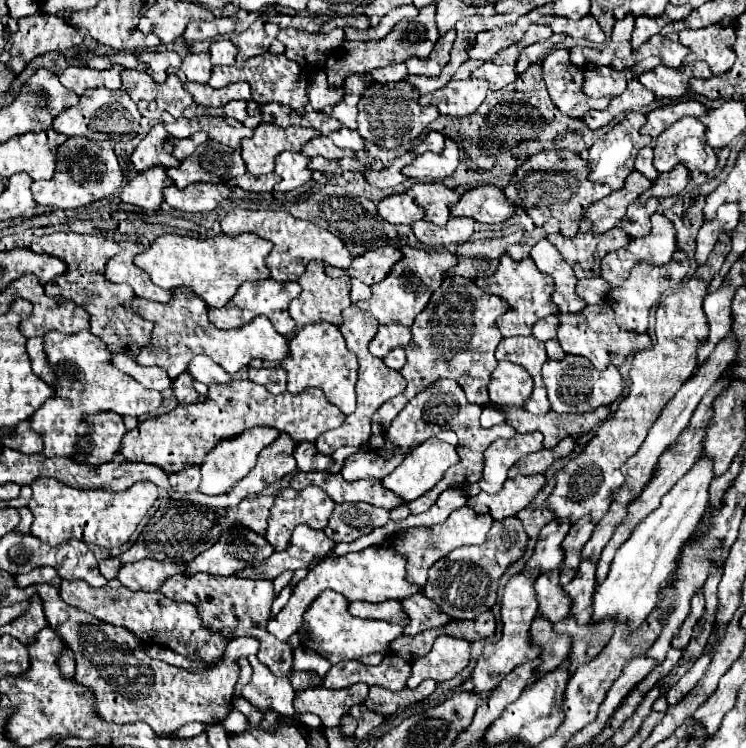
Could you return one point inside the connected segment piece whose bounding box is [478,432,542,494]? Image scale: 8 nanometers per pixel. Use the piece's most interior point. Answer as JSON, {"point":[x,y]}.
{"point":[502,454]}

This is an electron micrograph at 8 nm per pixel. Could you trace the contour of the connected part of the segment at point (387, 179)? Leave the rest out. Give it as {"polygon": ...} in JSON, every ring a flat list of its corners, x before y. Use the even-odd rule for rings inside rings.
{"polygon":[[407,152,402,157,394,159,392,164,388,164,384,170,380,170,380,172,366,170,364,176,366,176,370,186,376,186,376,188,394,188,394,186,398,186,398,184,402,184,406,180,406,176,402,174,402,168,413,161,414,154]]}

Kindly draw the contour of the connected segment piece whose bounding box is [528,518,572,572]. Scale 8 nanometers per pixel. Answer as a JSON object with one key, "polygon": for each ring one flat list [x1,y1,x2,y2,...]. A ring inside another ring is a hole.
{"polygon":[[556,518,556,520,548,522,540,532,540,540,534,548,534,556,528,560,528,568,532,568,532,570,538,568,542,572,560,568,560,564,564,560,562,540,568,534,570,526,572,526,570,518]]}

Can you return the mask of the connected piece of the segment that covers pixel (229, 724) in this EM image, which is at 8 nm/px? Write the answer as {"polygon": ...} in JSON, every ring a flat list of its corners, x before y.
{"polygon":[[232,708,232,712,228,714,228,718,222,722,222,726,228,730,228,732,240,732,244,730,244,716]]}

